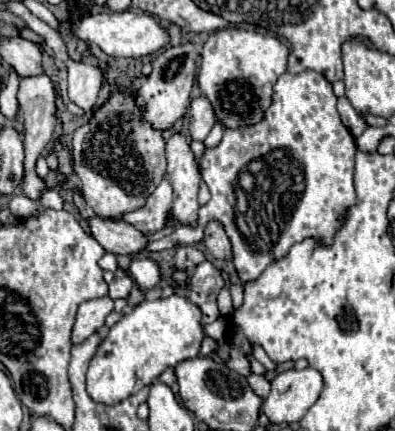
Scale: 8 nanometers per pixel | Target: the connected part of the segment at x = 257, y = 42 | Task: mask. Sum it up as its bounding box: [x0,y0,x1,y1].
[198,26,288,128]

